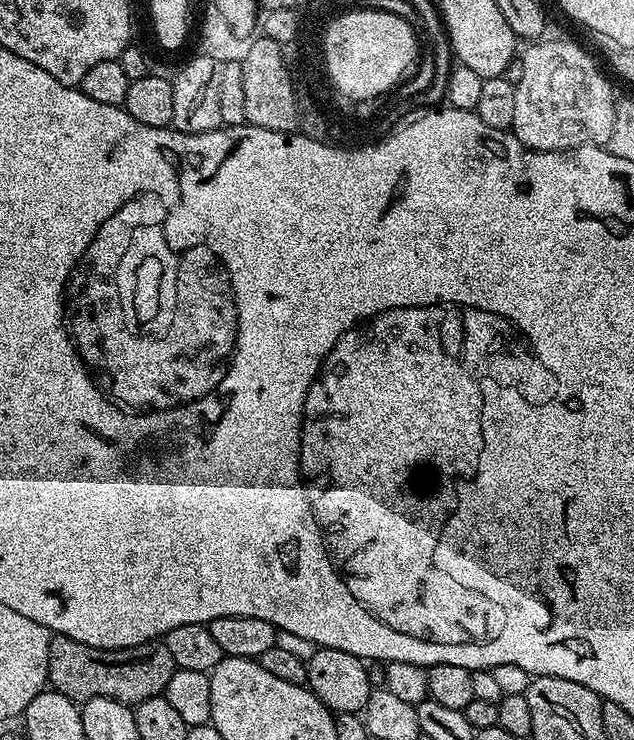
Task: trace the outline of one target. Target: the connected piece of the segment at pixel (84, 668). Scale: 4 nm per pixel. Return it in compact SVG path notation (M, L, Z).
M53 635L48 654L48 684L66 698L83 702L94 698L110 698L129 706L140 704L146 698L161 695L170 682L174 665L170 650L162 642L153 642L138 648L91 648L82 642L74 642L69 636Z

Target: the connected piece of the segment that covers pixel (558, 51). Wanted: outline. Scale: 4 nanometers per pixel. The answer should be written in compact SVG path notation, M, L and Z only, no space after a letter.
M542 38L521 51L520 78L515 81L511 132L525 148L552 152L580 145L606 146L614 128L616 94L593 58L570 40Z

